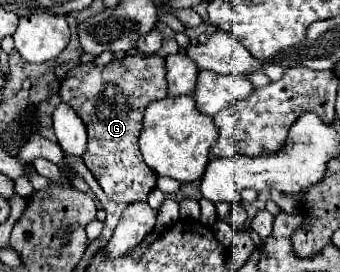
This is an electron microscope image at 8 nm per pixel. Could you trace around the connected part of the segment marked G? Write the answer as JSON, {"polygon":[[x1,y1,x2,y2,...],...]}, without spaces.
{"polygon":[[136,54,122,60,112,60,102,68,94,64,78,64,66,72,58,96,78,112,88,128,88,150,82,158,106,196,124,204,146,202,158,176,152,174,142,160,138,136,148,102,168,96,164,58,158,54]]}

